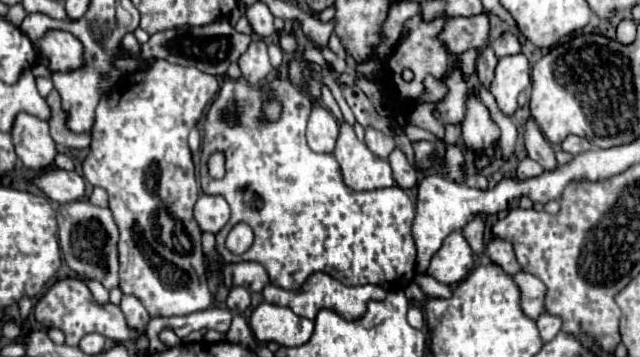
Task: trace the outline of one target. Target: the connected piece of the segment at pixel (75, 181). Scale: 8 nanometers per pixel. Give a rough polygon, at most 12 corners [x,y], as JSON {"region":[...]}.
{"region":[[45,170],[35,184],[55,202],[67,204],[85,196],[77,172]]}

